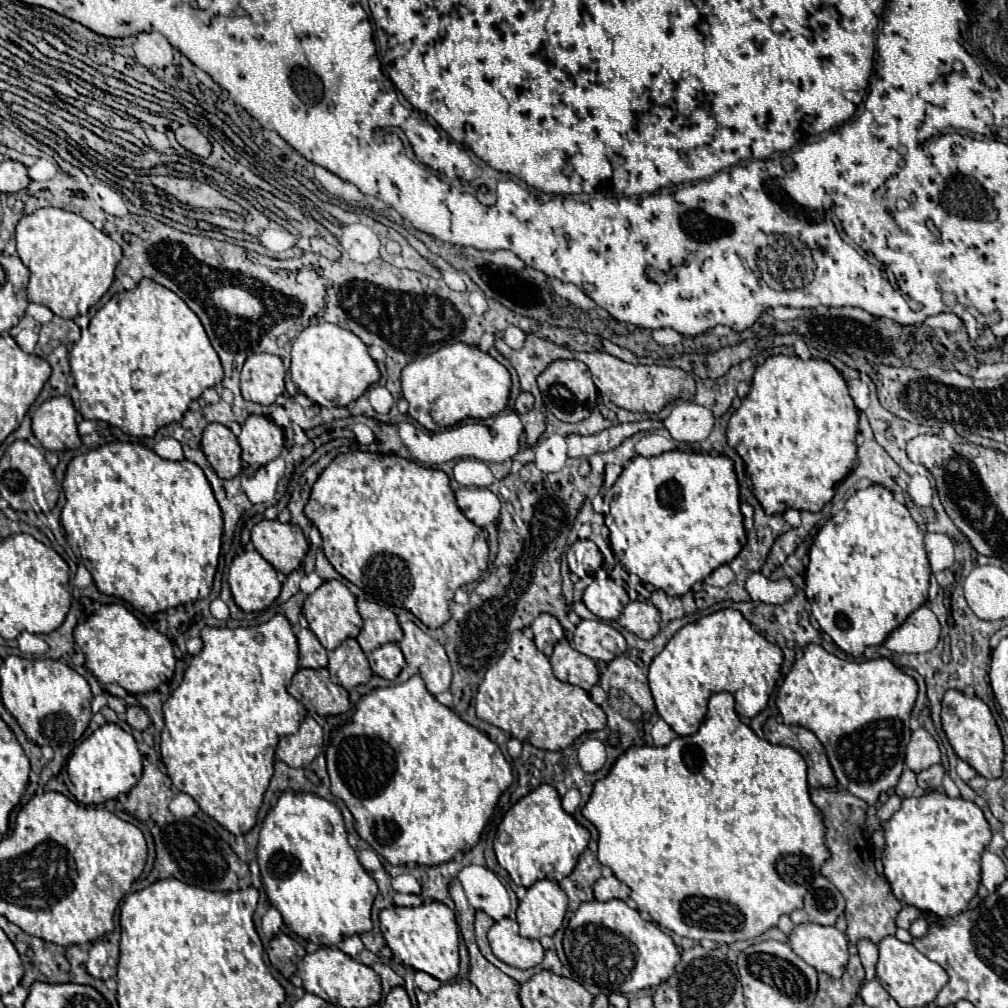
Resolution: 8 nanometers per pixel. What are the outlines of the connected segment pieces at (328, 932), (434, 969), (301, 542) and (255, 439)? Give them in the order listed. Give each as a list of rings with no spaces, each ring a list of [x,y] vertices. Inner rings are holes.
[[[283,792],[265,816],[257,844],[257,862],[271,906],[281,912],[287,928],[299,938],[317,946],[333,946],[347,936],[371,930],[371,904],[375,900],[373,894],[377,894],[377,884],[359,864],[355,850],[349,846],[343,814],[333,802],[309,792]]]
[[[421,904],[415,908],[391,906],[381,912],[381,932],[395,958],[401,958],[405,966],[431,974],[433,978],[447,982],[459,972],[459,930],[455,912],[441,904]]]
[[[261,520],[251,530],[255,550],[279,572],[291,574],[307,554],[307,540],[297,524],[281,524],[279,520]]]
[[[251,414],[241,426],[239,444],[243,448],[241,458],[245,464],[263,466],[281,454],[285,432],[269,416]]]

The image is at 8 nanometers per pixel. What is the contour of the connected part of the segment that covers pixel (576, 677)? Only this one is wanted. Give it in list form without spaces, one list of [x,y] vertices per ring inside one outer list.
[[[567,640],[555,646],[551,656],[551,666],[557,680],[569,682],[583,690],[591,690],[593,684],[599,680],[599,670],[595,662],[589,656],[577,652]]]

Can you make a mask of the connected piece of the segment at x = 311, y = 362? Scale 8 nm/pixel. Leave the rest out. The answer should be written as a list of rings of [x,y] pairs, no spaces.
[[[337,324],[307,326],[295,340],[291,350],[291,380],[293,384],[319,406],[347,406],[357,400],[371,384],[379,380],[379,368],[369,356],[367,346],[353,332]]]

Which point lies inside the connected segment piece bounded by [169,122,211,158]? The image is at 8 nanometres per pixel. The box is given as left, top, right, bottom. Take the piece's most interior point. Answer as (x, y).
(187, 135)

